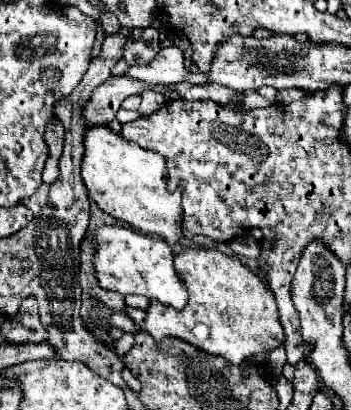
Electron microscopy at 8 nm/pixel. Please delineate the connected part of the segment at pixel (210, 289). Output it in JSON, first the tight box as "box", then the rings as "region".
{"box":[143,246,285,364],"region":[[[203,246],[183,248],[179,254],[175,254],[175,270],[187,284],[189,302],[183,310],[163,306],[155,300],[151,302],[151,306],[147,308],[147,318],[143,328],[155,338],[155,342],[161,342],[165,338],[179,338],[199,348],[201,352],[207,352],[211,356],[221,356],[231,364],[241,364],[261,352],[271,352],[285,342],[285,332],[277,318],[277,304],[273,292],[255,272],[243,266],[237,256],[225,256],[215,248],[203,248]]]}

